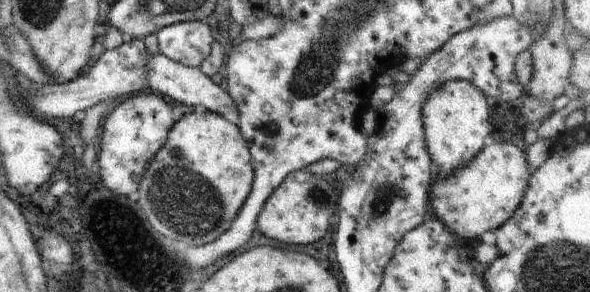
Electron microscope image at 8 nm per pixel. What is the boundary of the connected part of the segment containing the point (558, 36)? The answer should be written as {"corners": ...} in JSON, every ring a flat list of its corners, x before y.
{"corners":[[553,20,544,37,534,41,533,47,529,50,532,54,532,79,526,84,525,93,549,104,552,104,555,98,559,98,570,83,570,70,573,61,572,50,565,37,566,30,559,22]]}

